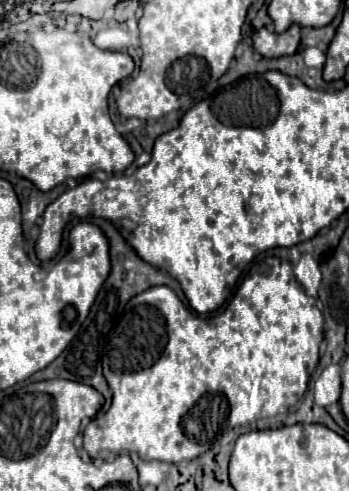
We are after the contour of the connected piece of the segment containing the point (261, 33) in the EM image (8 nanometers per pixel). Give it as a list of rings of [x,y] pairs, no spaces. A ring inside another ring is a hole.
[[[297,24],[289,26],[281,34],[275,34],[267,28],[261,28],[253,34],[253,48],[265,58],[295,54],[299,50],[299,42],[301,42],[301,28]]]

